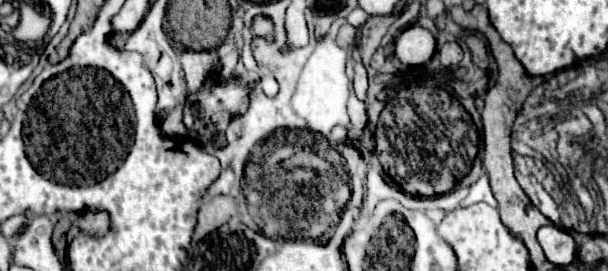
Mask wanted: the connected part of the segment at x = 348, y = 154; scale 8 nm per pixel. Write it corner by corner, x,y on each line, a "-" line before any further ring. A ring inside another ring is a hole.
341,143
341,155
345,159
345,165
351,173
351,201
349,201
349,209
359,209
361,205
361,197
363,197
363,185
365,185
365,163
363,157
359,153
359,149
353,143

